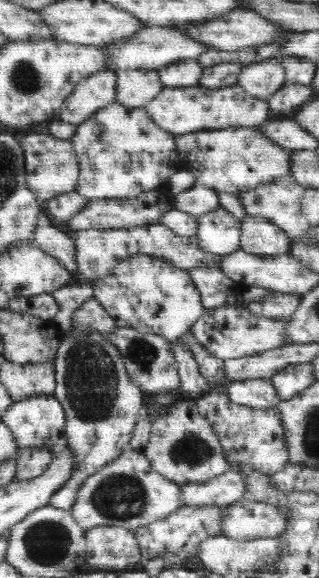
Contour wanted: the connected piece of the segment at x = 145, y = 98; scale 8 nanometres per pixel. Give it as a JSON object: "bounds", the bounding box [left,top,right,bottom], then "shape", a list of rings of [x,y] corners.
{"bounds":[116,69,164,108],"shape":[[[126,69],[116,72],[116,102],[128,108],[140,108],[164,89],[158,70]]]}

